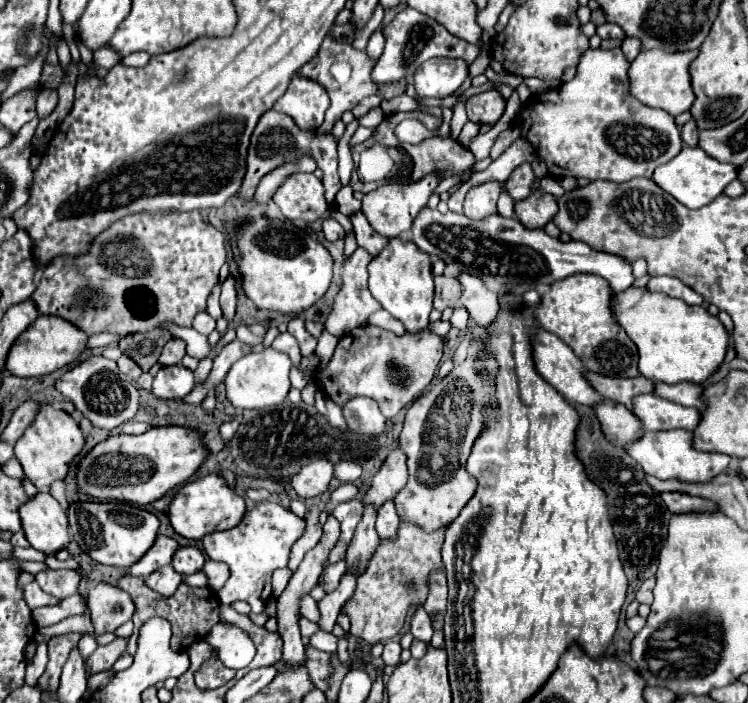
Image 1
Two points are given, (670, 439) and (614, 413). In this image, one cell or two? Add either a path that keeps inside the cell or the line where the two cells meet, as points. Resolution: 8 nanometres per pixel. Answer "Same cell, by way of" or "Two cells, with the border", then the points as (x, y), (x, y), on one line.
Two cells, with the border (623, 447), (625, 445), (631, 444), (633, 441), (636, 441), (637, 437), (640, 437), (645, 431)

